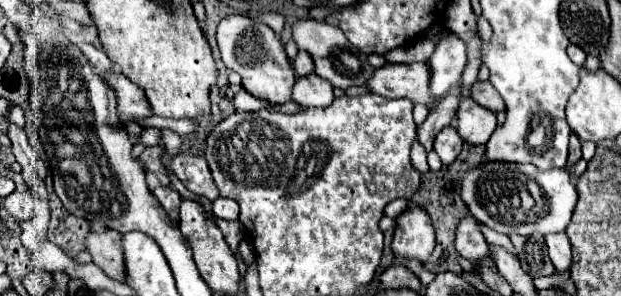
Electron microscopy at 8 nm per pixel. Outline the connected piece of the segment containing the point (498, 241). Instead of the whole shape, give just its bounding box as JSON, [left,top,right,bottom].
[481,225,517,257]

